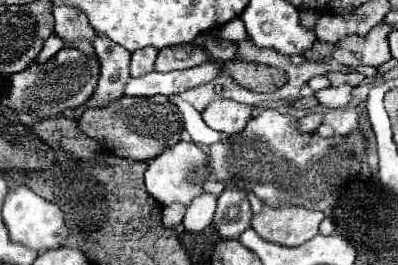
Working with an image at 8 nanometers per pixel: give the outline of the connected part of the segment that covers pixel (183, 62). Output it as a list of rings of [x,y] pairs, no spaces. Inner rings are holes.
[[[179,44],[179,46],[169,46],[159,52],[155,70],[157,72],[171,72],[171,70],[185,70],[193,68],[197,64],[203,64],[209,60],[209,54],[205,48],[195,46],[195,44]]]

